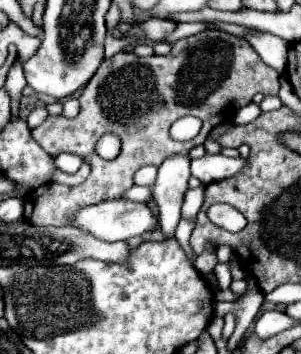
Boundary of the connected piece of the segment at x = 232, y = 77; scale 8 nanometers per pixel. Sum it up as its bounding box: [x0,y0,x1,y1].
[24,29,280,227]

